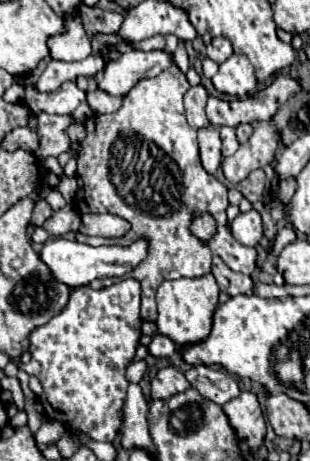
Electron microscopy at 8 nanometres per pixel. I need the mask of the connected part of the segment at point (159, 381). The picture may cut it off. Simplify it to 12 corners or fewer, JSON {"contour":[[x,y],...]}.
{"contour":[[174,367],[160,369],[152,379],[152,399],[190,389]]}

